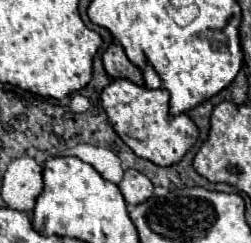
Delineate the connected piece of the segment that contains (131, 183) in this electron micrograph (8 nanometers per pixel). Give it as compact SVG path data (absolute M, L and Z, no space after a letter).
M132 168L124 172L124 178L118 184L118 188L120 188L126 204L142 204L152 196L152 190L154 190L152 182L144 174L140 174L138 170L132 170Z

